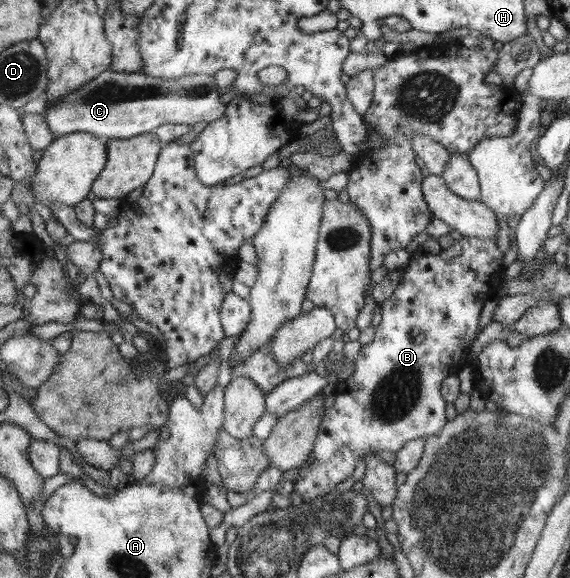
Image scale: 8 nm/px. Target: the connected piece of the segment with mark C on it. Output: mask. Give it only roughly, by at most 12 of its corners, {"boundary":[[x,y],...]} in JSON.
{"boundary":[[108,68],[42,114],[105,141],[223,116],[213,75]]}

